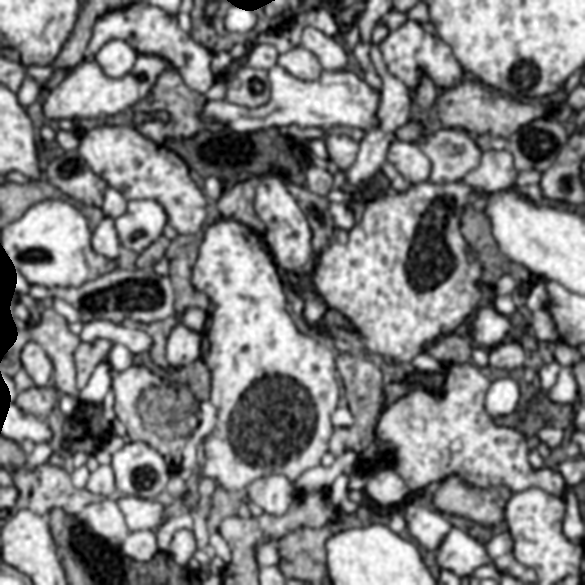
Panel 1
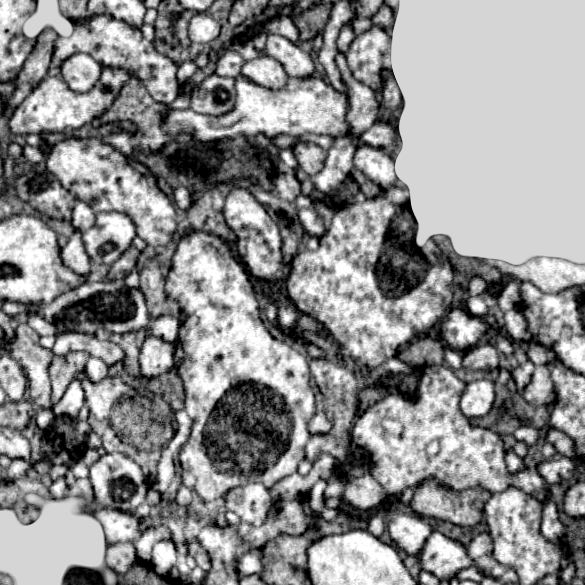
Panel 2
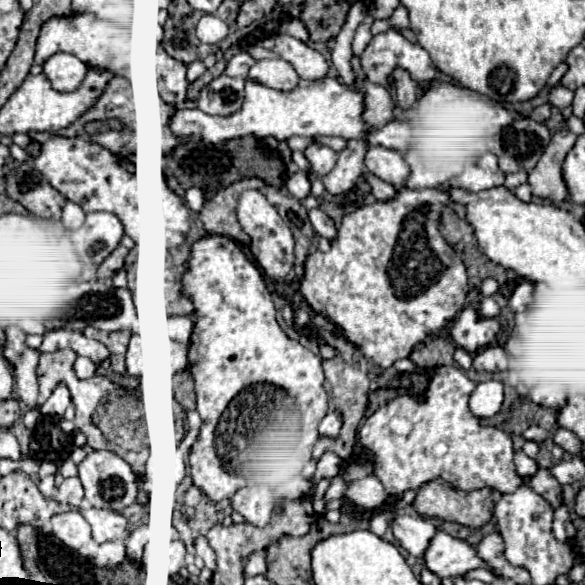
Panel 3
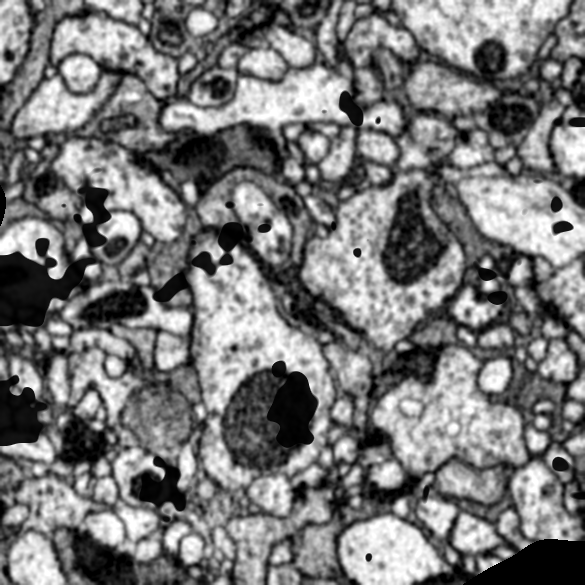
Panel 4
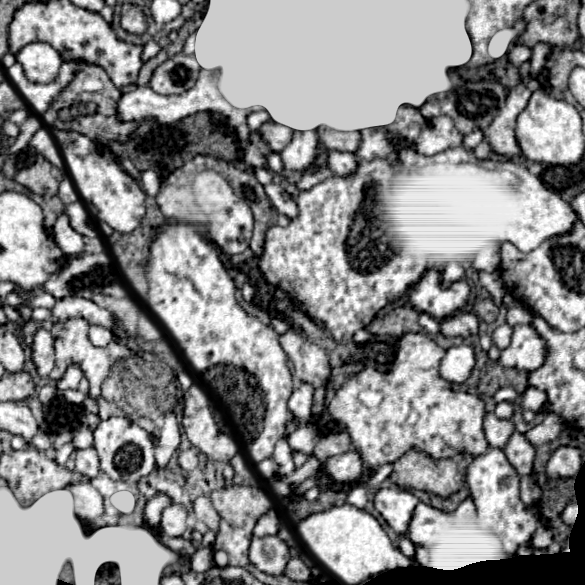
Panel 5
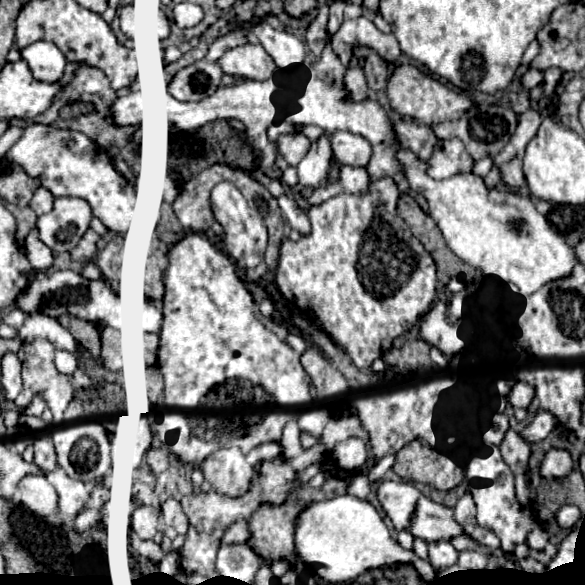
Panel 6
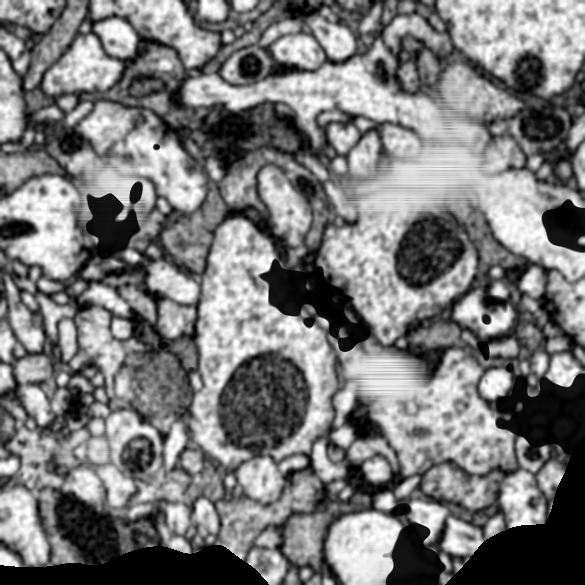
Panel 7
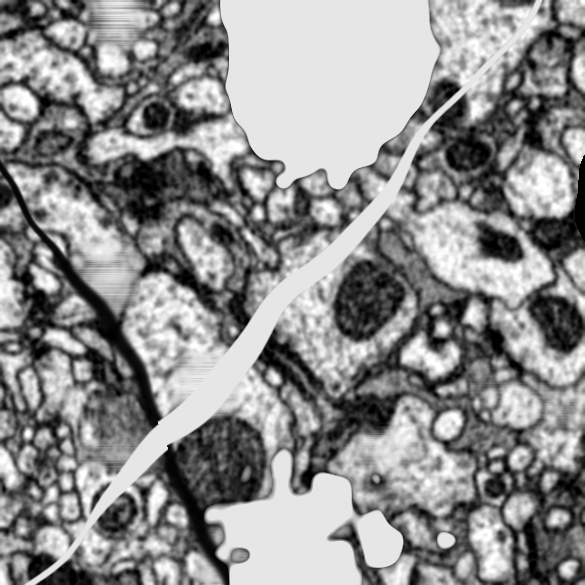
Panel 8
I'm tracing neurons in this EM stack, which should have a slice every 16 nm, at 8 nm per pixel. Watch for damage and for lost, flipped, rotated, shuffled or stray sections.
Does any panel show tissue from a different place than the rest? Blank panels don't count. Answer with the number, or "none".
none

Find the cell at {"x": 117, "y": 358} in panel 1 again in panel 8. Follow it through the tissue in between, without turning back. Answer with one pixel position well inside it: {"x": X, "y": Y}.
{"x": 84, "y": 369}

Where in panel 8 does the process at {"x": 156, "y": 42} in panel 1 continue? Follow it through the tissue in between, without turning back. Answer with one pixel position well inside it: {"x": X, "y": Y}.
{"x": 27, "y": 57}

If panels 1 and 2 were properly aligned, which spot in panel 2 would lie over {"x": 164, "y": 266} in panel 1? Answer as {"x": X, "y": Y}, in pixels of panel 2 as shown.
{"x": 135, "y": 278}

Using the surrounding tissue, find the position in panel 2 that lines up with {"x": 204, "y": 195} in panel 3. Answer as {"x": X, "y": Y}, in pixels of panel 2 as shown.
{"x": 192, "y": 194}

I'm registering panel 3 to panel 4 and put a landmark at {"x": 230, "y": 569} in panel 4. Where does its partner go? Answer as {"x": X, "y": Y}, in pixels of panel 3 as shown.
{"x": 209, "y": 577}

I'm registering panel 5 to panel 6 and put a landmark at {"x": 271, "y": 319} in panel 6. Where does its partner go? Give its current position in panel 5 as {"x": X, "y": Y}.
{"x": 254, "y": 303}

